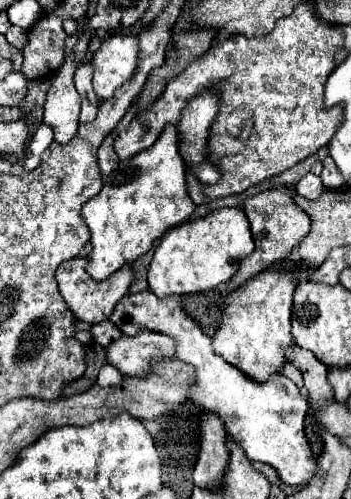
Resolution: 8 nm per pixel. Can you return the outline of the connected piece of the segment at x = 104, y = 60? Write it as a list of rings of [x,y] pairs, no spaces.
[[[110,36],[92,56],[94,92],[100,100],[112,98],[114,90],[130,80],[138,66],[138,38]]]

